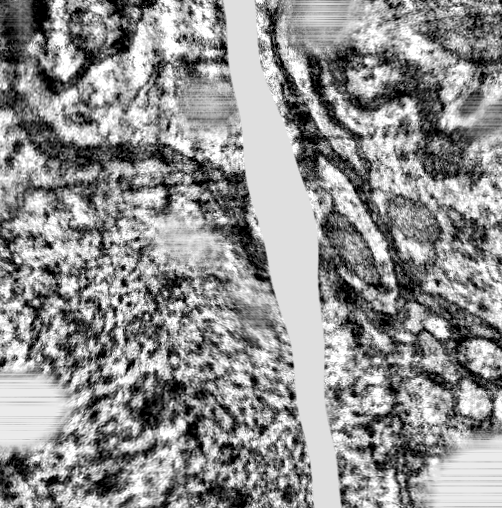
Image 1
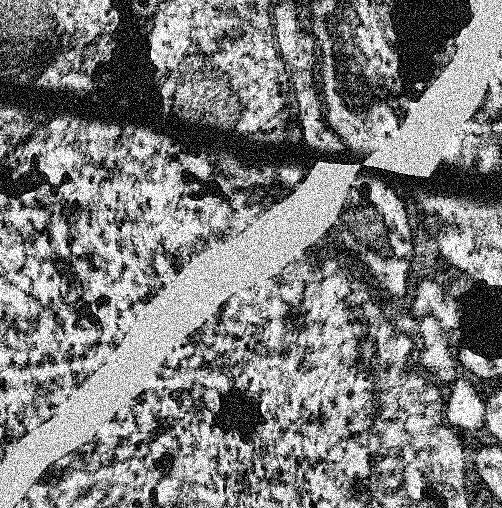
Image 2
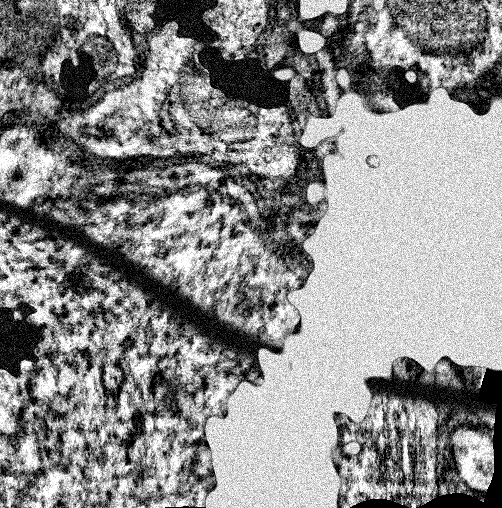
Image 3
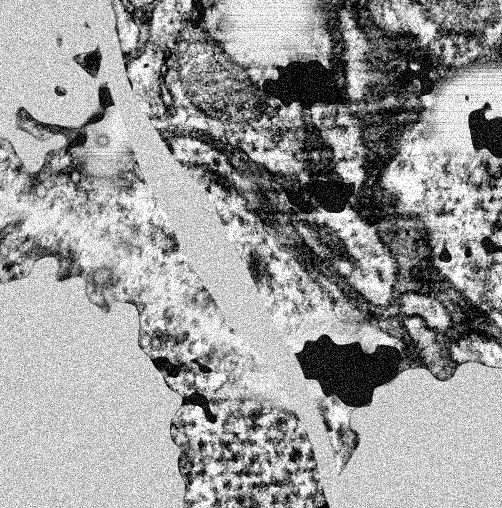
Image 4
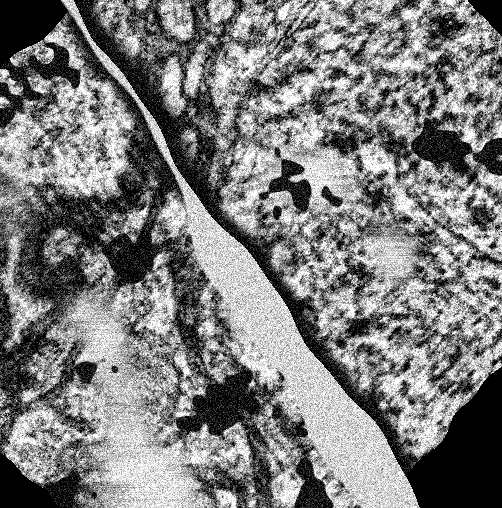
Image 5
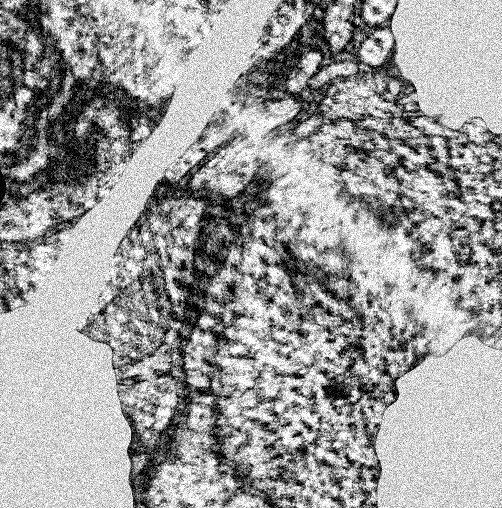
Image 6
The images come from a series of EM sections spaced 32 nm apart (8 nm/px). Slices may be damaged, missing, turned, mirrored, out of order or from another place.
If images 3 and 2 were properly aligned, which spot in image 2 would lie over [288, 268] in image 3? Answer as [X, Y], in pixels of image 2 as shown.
[323, 247]

